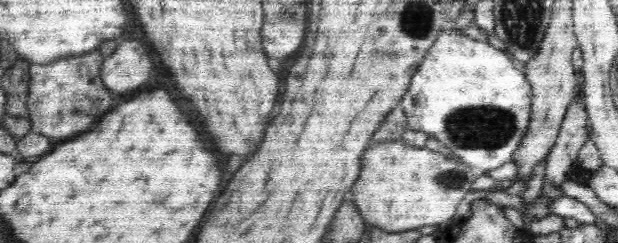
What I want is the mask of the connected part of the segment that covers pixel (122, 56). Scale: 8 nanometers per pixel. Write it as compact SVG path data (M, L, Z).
M136 40L118 46L112 56L103 60L101 80L113 94L134 92L148 83L152 72L152 58L148 48Z

